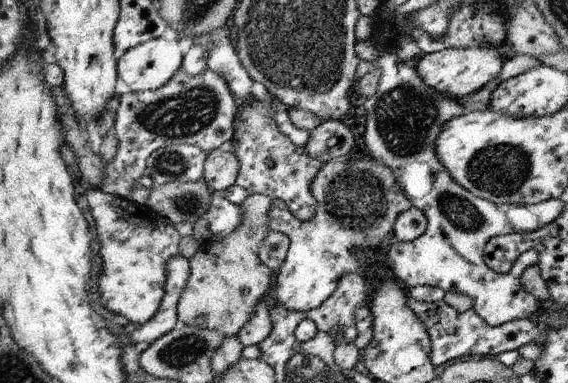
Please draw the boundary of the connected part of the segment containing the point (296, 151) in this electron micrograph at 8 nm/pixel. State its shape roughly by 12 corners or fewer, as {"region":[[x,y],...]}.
{"region":[[239,102],[236,184],[298,220],[324,163],[276,130],[272,102]]}

